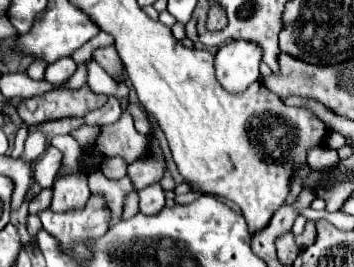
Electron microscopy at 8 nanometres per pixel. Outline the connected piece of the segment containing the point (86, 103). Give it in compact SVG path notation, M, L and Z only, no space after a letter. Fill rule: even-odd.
M88 86L80 90L52 90L44 96L34 96L18 104L18 116L28 124L36 126L46 120L68 118L68 116L86 116L106 104L106 96L94 94Z

